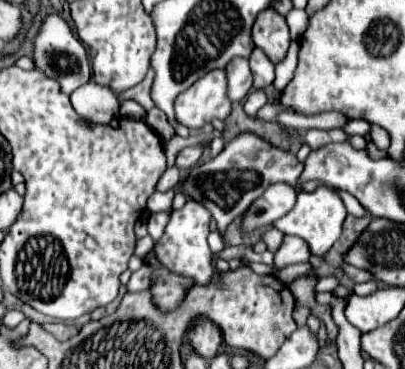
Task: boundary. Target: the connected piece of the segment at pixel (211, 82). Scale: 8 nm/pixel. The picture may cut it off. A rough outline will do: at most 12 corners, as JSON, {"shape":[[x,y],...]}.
{"shape":[[224,70],[174,100],[176,122],[198,130],[230,110]]}

